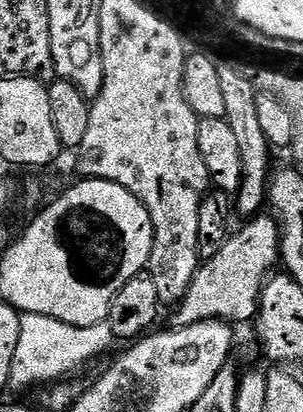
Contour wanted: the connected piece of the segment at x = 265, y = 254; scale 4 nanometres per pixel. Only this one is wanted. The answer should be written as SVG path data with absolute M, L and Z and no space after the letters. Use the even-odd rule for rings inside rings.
M256 215L222 243L214 259L204 261L194 275L190 289L175 306L171 324L181 329L203 321L251 322L260 308L264 283L280 260L280 226L272 215ZM272 269L272 270L271 270Z

